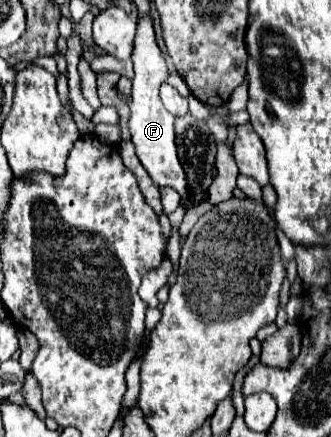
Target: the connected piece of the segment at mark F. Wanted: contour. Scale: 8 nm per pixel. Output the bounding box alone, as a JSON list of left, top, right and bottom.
[129,16,190,228]

